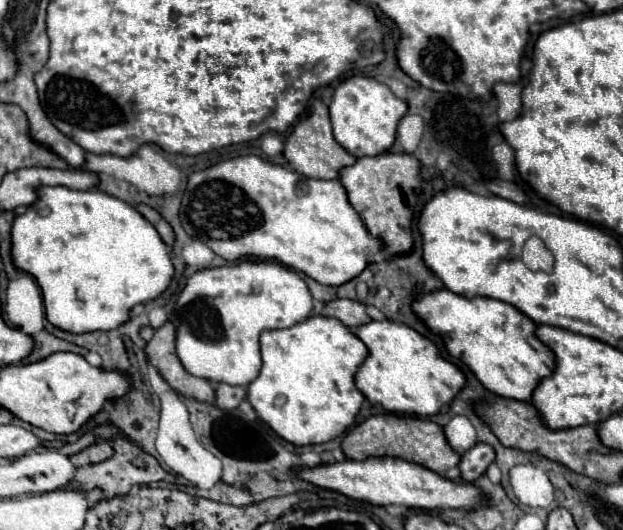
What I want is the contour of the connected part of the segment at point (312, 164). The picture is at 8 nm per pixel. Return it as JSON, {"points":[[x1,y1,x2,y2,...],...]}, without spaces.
{"points":[[320,99,310,101,308,117,300,119,292,133,284,141,284,157,288,159,290,167,298,171,300,175,314,177,314,179,338,179,338,171,346,165,352,165,356,161,354,155,350,155,336,139,332,137,332,127,328,119,328,107]]}

